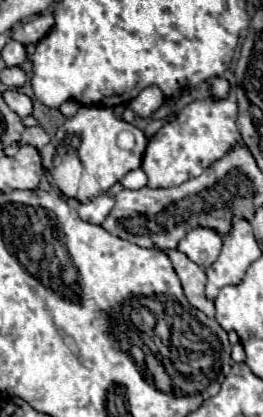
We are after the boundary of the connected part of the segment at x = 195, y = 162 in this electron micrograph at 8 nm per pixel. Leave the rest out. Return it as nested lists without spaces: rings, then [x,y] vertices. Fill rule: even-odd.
[[[201,99],[185,105],[177,119],[165,123],[151,139],[143,155],[141,169],[149,179],[149,187],[175,187],[193,177],[199,177],[213,161],[225,157],[229,149],[241,143],[237,129],[237,105],[229,99]]]

